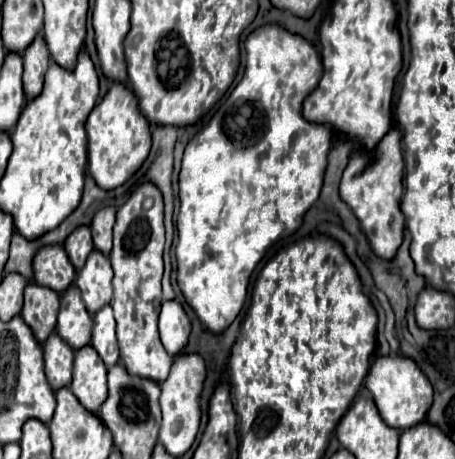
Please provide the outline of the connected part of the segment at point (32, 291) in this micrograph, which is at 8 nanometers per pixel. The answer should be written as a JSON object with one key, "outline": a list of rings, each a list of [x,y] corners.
{"outline":[[[29,282],[25,288],[25,306],[21,318],[31,328],[39,344],[43,344],[55,330],[57,312],[59,312],[59,294]]]}

